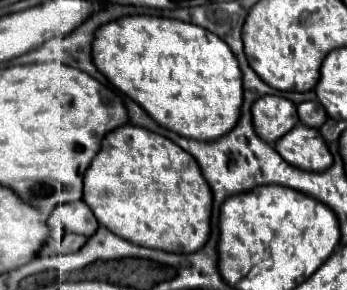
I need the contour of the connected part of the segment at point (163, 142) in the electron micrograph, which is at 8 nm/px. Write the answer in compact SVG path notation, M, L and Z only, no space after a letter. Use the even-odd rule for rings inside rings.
M124 124L122 128L106 134L106 138L102 140L102 148L98 150L84 174L82 200L88 202L88 208L94 210L96 220L104 228L112 230L116 236L136 246L188 254L200 250L210 234L212 192L200 172L200 166L178 144L140 126Z

